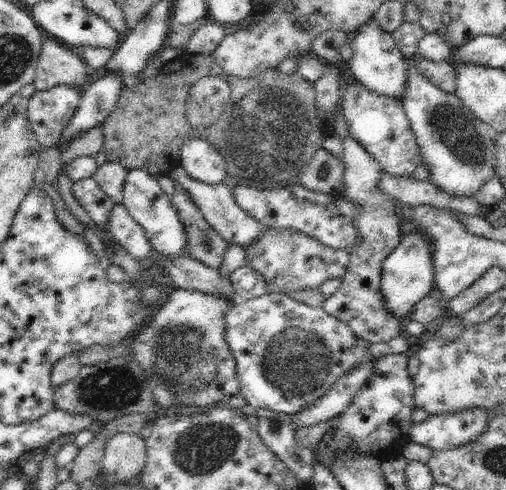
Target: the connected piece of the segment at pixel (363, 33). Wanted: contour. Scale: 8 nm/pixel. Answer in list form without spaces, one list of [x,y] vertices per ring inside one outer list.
[[[370,18],[360,28],[354,30],[354,34],[349,36],[349,43],[352,46],[352,55],[348,64],[357,82],[364,84],[372,92],[402,101],[402,94],[406,92],[408,82],[408,63],[395,46],[392,34],[388,34],[380,26],[374,26],[374,18]]]

